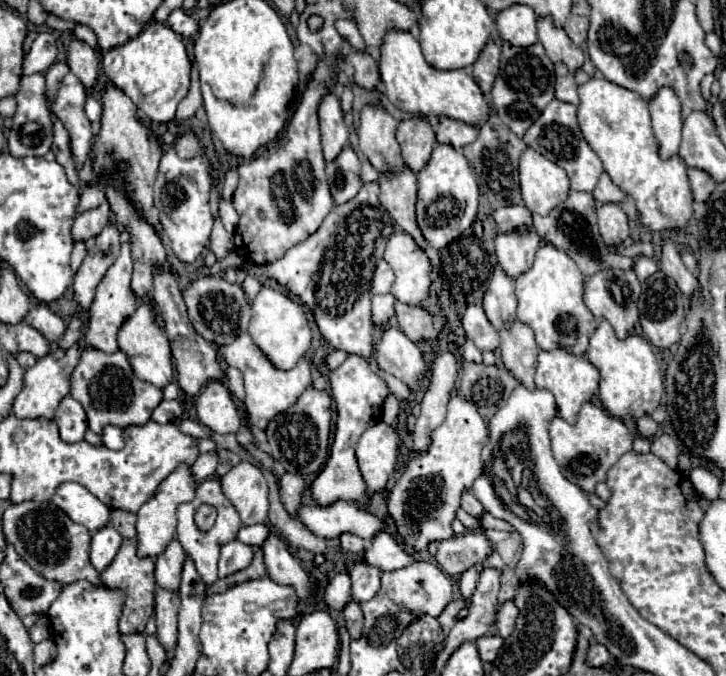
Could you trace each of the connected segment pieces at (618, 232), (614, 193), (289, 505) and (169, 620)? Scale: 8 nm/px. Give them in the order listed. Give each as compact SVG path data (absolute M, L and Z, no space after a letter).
M604 204L598 208L598 226L606 244L622 244L630 236L628 218L618 204Z
M604 172L596 190L594 190L594 198L602 204L602 202L622 202L626 198L626 194L610 180L610 176Z
M286 472L286 474L282 474L282 478L278 480L278 484L280 484L280 498L282 498L286 510L288 510L292 516L296 516L294 510L298 510L300 500L302 500L302 494L304 494L304 490L306 490L304 478L298 476L298 474L288 474L288 472Z
M156 590L156 638L164 646L166 652L174 652L176 638L178 638L178 610L180 610L180 596L170 590Z

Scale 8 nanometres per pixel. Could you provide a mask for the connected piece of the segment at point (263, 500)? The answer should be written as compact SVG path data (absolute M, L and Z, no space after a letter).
M240 462L222 478L222 492L240 514L240 524L262 524L268 518L268 484L262 470Z

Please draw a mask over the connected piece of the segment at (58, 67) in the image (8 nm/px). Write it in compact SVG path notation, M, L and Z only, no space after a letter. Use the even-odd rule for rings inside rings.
M58 60L54 62L48 72L46 72L46 90L48 90L48 98L54 98L56 94L56 88L60 86L62 78L68 74L68 64L64 60Z

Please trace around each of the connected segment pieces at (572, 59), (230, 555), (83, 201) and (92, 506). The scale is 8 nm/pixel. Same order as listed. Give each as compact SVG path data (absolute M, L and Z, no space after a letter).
M550 16L538 18L538 40L546 48L546 54L552 62L564 62L570 72L578 70L584 62L584 52L580 46L576 46L564 28L554 26L554 20Z
M232 540L220 550L218 576L226 578L238 570L244 570L252 562L252 548L242 544L240 540Z
M86 188L84 192L82 192L82 196L80 196L80 204L78 204L78 212L82 212L82 210L90 210L90 208L94 208L94 206L100 206L102 202L104 202L104 192L102 192L102 188Z
M74 482L60 484L50 502L64 510L74 522L86 526L90 532L100 530L110 522L112 510L106 504L98 502L98 498L94 498L94 494L90 494L80 484Z

